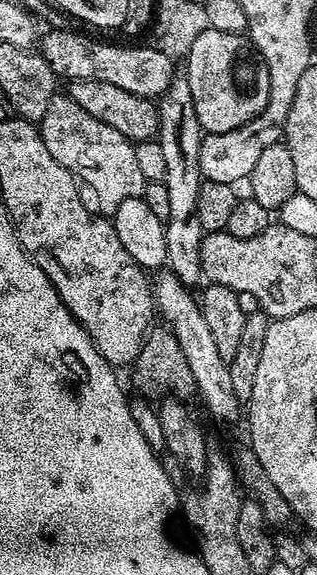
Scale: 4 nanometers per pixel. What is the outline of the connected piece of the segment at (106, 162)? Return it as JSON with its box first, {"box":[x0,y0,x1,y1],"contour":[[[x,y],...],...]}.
{"box":[40,95,147,215],"contour":[[[56,95],[50,100],[40,122],[40,132],[52,159],[94,192],[99,214],[113,215],[124,199],[145,194],[147,180],[136,159],[135,142],[120,135],[116,127],[108,127],[108,123],[100,123],[100,119],[88,115],[70,96]]]}

